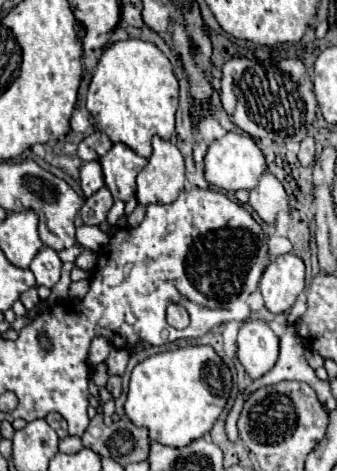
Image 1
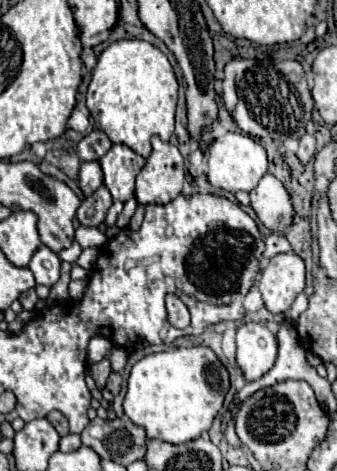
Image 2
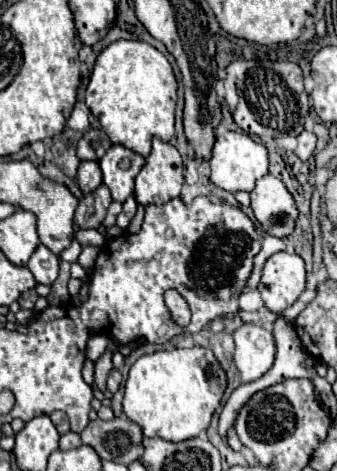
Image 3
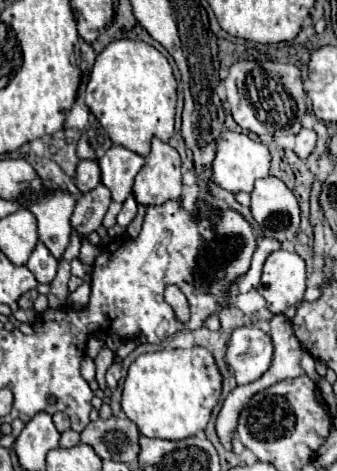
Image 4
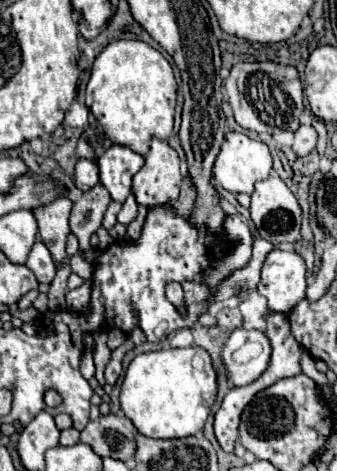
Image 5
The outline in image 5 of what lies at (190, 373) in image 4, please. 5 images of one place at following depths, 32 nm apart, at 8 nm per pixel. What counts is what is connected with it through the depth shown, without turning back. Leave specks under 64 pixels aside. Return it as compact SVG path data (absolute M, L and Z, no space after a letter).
M198 346L162 348L162 350L138 354L130 362L120 388L122 412L132 420L132 424L140 434L150 438L184 438L196 434L198 430L202 430L214 400L216 400L216 374L208 352Z

